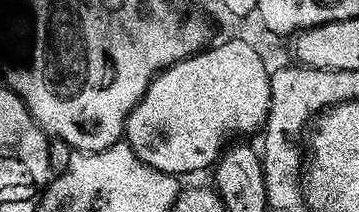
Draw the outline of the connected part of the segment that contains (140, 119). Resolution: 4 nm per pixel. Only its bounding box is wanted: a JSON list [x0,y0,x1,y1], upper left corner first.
[124,36,271,174]

